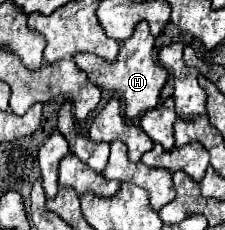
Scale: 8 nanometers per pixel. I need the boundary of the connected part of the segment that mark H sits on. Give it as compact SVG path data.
M140 22L134 34L120 46L120 56L114 64L108 64L106 60L100 60L98 56L92 56L92 54L80 54L80 56L74 56L72 60L76 62L78 68L82 68L88 74L92 84L96 84L102 92L112 92L114 96L120 96L126 106L124 108L126 118L134 120L136 116L160 104L160 92L168 80L168 70L154 58L154 48L156 48L156 40L150 34L148 24Z

